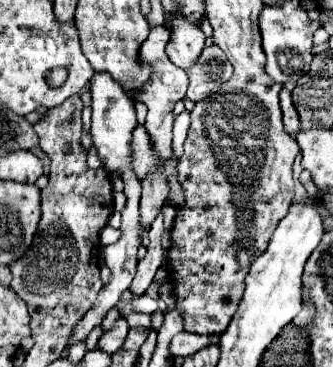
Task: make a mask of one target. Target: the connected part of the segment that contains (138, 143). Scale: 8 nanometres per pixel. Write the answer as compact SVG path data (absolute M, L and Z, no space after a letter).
M137 125L133 131L133 169L139 179L145 177L147 171L157 169L157 159L151 149L151 139L149 133L145 131L143 125Z

